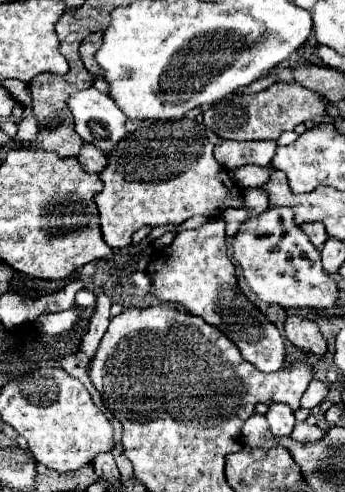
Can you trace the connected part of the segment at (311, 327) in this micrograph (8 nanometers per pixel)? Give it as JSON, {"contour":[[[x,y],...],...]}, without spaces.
{"contour":[[[287,311],[285,335],[295,347],[299,347],[303,351],[311,351],[311,353],[317,353],[317,355],[323,355],[327,351],[327,341],[319,333],[317,323],[311,321],[309,317]]]}

